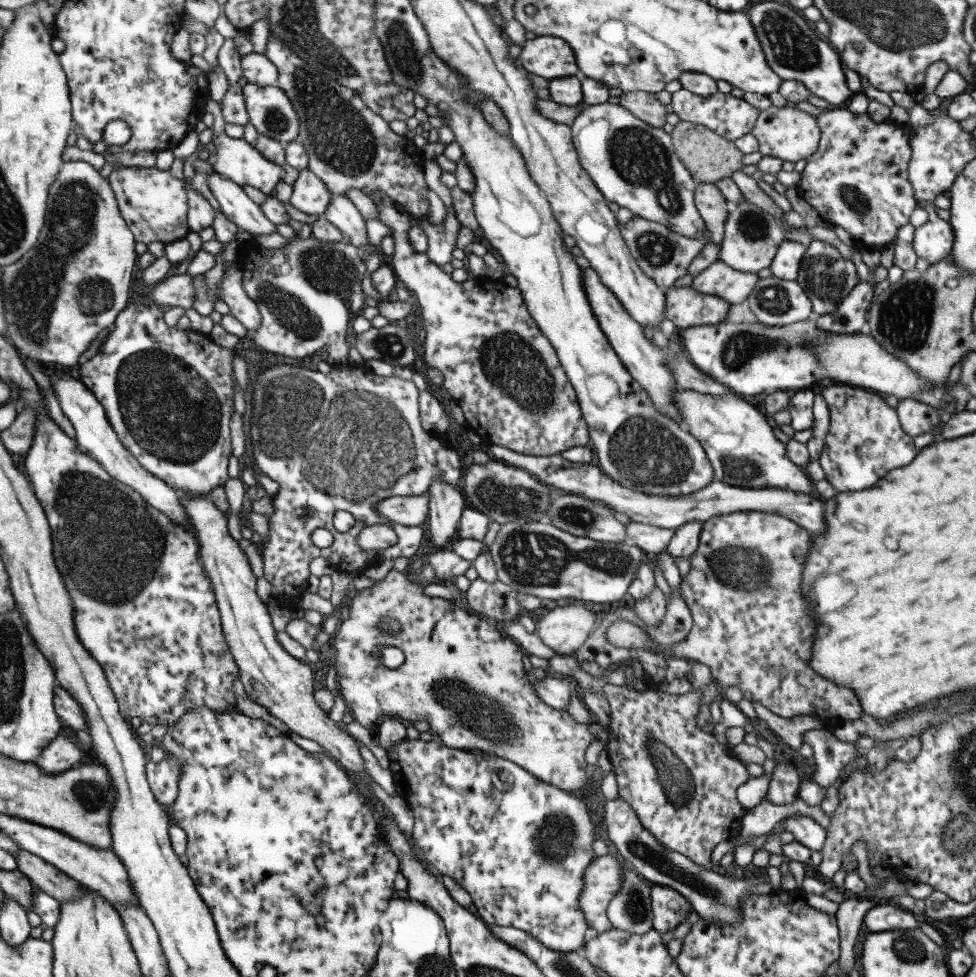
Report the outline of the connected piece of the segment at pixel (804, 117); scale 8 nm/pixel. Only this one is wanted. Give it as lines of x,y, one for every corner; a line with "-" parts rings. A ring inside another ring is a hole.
772,106
760,112
751,133
759,143
759,152
762,157
780,158
786,162
796,163
798,160
808,159
818,151
821,128
818,126
816,117
804,110

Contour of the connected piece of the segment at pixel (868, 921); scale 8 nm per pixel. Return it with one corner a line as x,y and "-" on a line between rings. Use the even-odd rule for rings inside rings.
874,904
864,915
863,924
873,933
896,929
918,929
918,918
905,908

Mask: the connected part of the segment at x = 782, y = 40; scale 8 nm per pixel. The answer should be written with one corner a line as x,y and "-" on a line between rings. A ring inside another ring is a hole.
758,1
746,10
760,41
768,66
782,80
798,80
808,91
830,104
830,108
844,104
853,93
848,89
844,64
833,47
822,41
817,30
808,25
795,8
777,1

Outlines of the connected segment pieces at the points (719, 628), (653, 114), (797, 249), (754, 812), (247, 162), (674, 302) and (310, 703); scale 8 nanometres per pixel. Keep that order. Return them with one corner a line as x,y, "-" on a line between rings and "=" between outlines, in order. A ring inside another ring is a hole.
753,510
712,516
703,523
699,545
689,560
688,576
680,582
682,597
691,610
693,628
684,641
667,648
667,656
690,658
709,667
720,686
737,686
744,699
768,708
782,718
800,715
840,716
854,720
863,715
860,701
852,690
834,686
810,668
814,616
800,594
800,576
810,550
812,534
793,520
=
640,90
622,93
619,105
630,110
635,118
654,128
663,128
666,124
666,106
656,98
655,94
=
784,239
769,266
772,274
781,279
796,280
800,270
800,260
806,249
804,244
=
800,798
787,805
775,805
764,799
760,804
747,809
736,838
739,843
745,843
752,838
770,834
777,822
796,814
813,818
828,830
831,818
819,806
808,806
=
208,99
206,104
206,111
213,116
213,138
211,142
211,154
206,162
214,167
214,170
218,174
226,176
232,182
244,186
250,184
254,188
258,188
266,195
271,195
274,192
274,187
281,180
281,166
278,166
262,157
262,154
253,148
248,142
245,142
242,138
230,138
226,134
226,121
222,115
222,108
219,103
=
692,285
664,289
666,317
678,330
700,325
715,325
728,318
731,304
711,294
699,293
=
181,490
177,492
189,514
193,534
199,542
201,564
214,585
212,591
221,617
224,639
238,665
239,678
248,698
267,708
272,716
284,721
291,732
318,742
356,783
364,784
371,776
365,769
359,744
346,727
330,719
328,712
314,702
314,679
308,662
294,658
278,642
266,603
256,593
257,579
238,541
232,539
227,531
228,519
224,517
224,512
214,505
209,494
189,494

